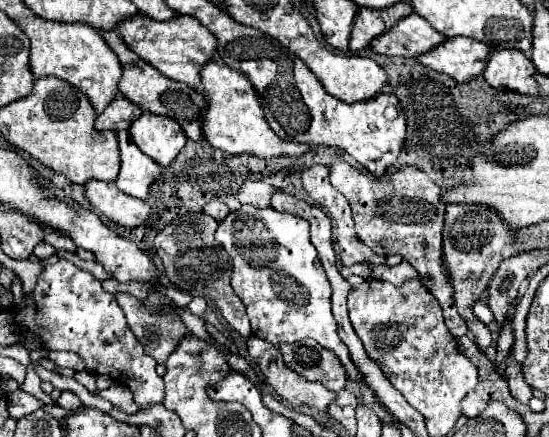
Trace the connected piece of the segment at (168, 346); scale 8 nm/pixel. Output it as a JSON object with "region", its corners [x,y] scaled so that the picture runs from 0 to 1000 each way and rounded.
{"region":[[[219,670],[215,693],[233,730],[233,748],[259,785],[262,803],[291,835],[302,835],[306,817],[321,803],[328,776],[342,762],[339,744],[321,721],[277,721],[248,680]]]}

